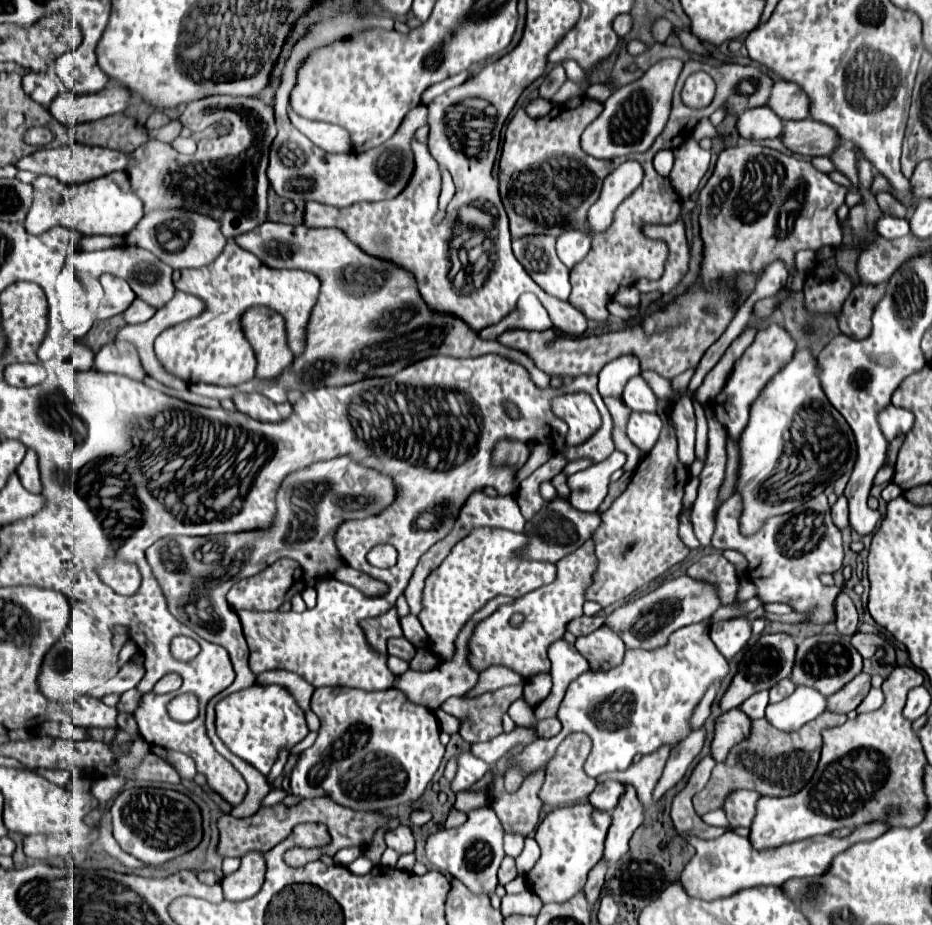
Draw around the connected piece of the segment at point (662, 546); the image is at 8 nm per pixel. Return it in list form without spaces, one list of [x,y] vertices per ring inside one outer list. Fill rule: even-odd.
[[[674,398],[658,400],[656,414],[664,422],[660,440],[640,460],[626,490],[606,512],[600,514],[602,524],[592,534],[598,566],[592,574],[592,586],[586,588],[584,598],[598,602],[602,608],[628,598],[634,590],[662,576],[690,554],[690,548],[678,538],[678,516],[682,510],[684,486],[690,476],[688,468],[676,454],[676,430],[670,420],[672,402]]]

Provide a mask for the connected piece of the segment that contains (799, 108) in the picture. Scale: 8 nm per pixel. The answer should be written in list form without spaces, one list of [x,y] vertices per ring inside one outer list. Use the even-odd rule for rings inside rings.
[[[778,80],[772,86],[770,98],[768,98],[768,108],[784,118],[784,120],[804,120],[808,118],[808,98],[806,94],[792,82]]]

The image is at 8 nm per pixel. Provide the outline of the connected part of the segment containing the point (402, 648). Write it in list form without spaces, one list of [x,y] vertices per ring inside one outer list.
[[[390,638],[388,640],[388,654],[390,656],[400,656],[402,660],[410,662],[416,654],[416,648],[406,638]]]

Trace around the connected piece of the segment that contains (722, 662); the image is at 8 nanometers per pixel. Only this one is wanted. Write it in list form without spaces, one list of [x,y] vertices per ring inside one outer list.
[[[706,622],[676,630],[668,644],[656,650],[626,650],[624,662],[608,672],[584,672],[566,690],[558,710],[562,730],[548,740],[534,740],[510,766],[520,764],[524,774],[546,766],[556,746],[572,732],[586,732],[592,738],[592,752],[584,764],[588,776],[620,772],[632,764],[636,754],[650,754],[664,744],[676,746],[690,734],[688,718],[710,684],[728,674],[728,660],[716,650],[706,632]]]

